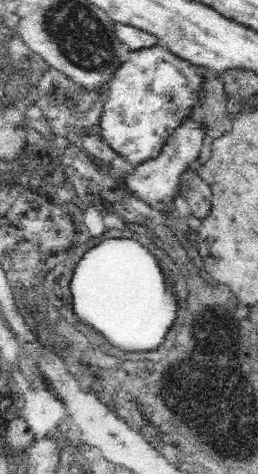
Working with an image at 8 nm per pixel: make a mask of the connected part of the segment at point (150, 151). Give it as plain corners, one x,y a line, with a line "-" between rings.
161,42
150,47
138,48
135,52
131,51
129,58
107,84
108,96
103,108
100,135
114,151
127,158
133,167
155,158
166,147
167,140
185,122
193,122
193,116
203,106
203,98
206,95
203,86
205,86
205,77
201,70

